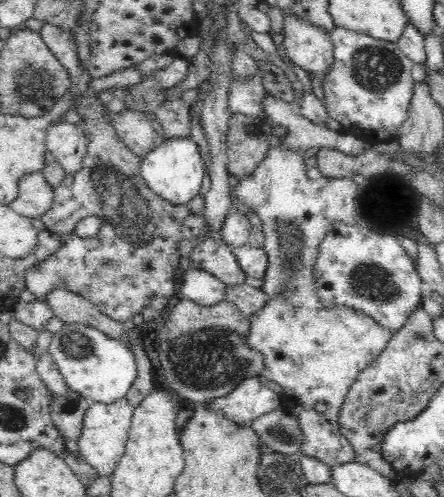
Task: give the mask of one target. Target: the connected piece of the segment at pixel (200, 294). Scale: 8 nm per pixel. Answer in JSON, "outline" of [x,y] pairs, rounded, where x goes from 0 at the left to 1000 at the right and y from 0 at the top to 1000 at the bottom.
{"outline":[[[423,543],[410,551],[405,596],[450,616],[482,616],[509,604],[509,571],[459,543]]]}

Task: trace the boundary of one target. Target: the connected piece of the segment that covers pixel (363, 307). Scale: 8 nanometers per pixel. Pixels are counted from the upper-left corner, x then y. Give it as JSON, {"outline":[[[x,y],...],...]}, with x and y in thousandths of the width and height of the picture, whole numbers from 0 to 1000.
{"outline":[[[752,451],[739,463],[730,487],[721,491],[707,555],[716,596],[734,616],[775,612],[833,632],[878,668],[896,668],[928,636],[928,624],[950,612],[950,559],[928,535],[923,515],[910,507],[901,479],[833,467],[820,451]]]}

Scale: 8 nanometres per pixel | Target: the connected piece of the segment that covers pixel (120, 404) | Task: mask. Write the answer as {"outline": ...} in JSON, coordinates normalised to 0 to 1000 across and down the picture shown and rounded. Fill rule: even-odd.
{"outline":[[[284,801],[266,805],[257,813],[207,809],[207,817],[194,825],[185,873],[171,885],[171,901],[176,901],[176,918],[185,922],[185,930],[194,930],[203,942],[212,942],[221,962],[252,962],[270,922],[284,909],[288,873],[297,865],[297,841],[302,841],[302,821],[293,817],[293,809],[284,809]]]}

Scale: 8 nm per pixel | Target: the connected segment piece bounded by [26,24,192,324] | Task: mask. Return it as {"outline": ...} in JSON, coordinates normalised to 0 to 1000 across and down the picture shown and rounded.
{"outline":[[[99,48],[90,72],[126,121],[158,145],[162,177],[180,205],[180,237],[198,233],[203,241],[203,254],[189,254],[189,262],[203,262],[203,286],[185,342],[171,354],[153,354],[122,378],[117,410],[90,443],[104,451],[104,463],[131,471],[162,467],[180,443],[207,431],[225,435],[234,455],[212,479],[185,483],[162,475],[162,483],[126,503],[126,511],[59,547],[59,571],[86,604],[99,604],[99,592],[122,579],[171,588],[207,608],[230,632],[275,652],[297,644],[302,632],[315,632],[315,624],[338,612],[342,592],[374,600],[392,592],[396,571],[387,555],[405,527],[396,499],[414,483],[405,475],[405,459],[432,427],[423,427],[419,414],[374,406],[333,378],[320,358],[320,318],[297,310],[279,286],[261,278],[243,237],[230,237],[234,217],[225,197],[207,197],[212,185],[189,197],[194,169],[207,153],[194,145],[194,133],[176,129],[176,85],[167,80],[167,68],[158,60]]]}

